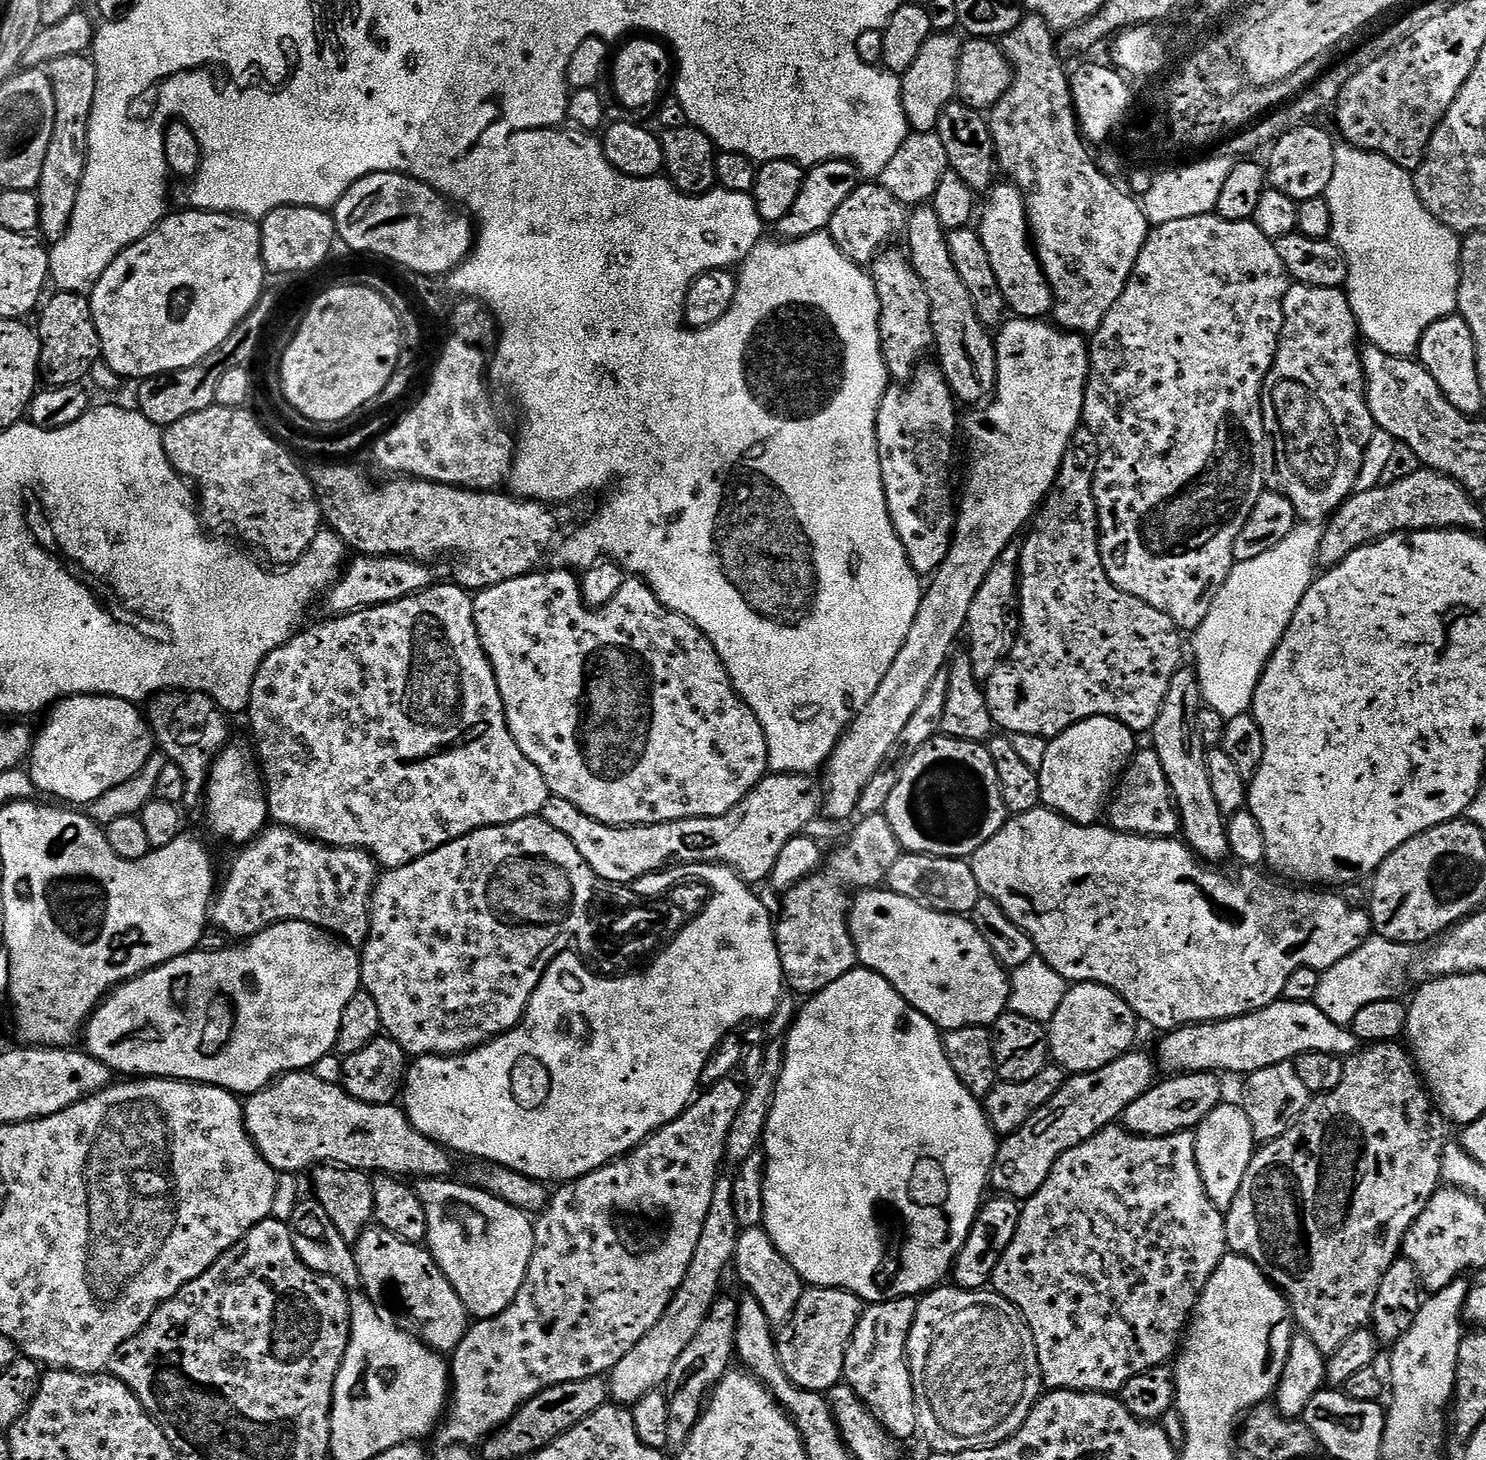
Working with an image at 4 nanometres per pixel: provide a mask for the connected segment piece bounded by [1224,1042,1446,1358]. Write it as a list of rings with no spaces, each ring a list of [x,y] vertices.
[[[1396,1042],[1374,1044],[1357,1051],[1344,1060],[1344,1073],[1338,1090],[1330,1090],[1324,1096],[1309,1099],[1308,1108],[1304,1111],[1302,1123],[1289,1130],[1282,1138],[1269,1140],[1257,1147],[1252,1156],[1250,1166],[1246,1170],[1246,1178],[1242,1178],[1242,1187],[1238,1190],[1238,1198],[1229,1206],[1224,1217],[1228,1252],[1237,1256],[1245,1256],[1264,1271],[1264,1277],[1276,1285],[1288,1301],[1291,1319],[1295,1327],[1303,1335],[1318,1346],[1324,1357],[1333,1356],[1354,1333],[1371,1321],[1374,1310],[1374,1298],[1378,1298],[1378,1286],[1382,1282],[1382,1274],[1401,1255],[1404,1246],[1404,1235],[1414,1226],[1414,1222],[1422,1210],[1430,1202],[1430,1198],[1441,1187],[1440,1167],[1444,1161],[1444,1127],[1446,1121],[1440,1115],[1435,1103],[1430,1099],[1422,1077],[1409,1053]]]

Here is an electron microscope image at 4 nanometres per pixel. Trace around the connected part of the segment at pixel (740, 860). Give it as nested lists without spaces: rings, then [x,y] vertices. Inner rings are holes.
[[[768,774],[753,788],[751,794],[742,798],[734,810],[721,816],[703,816],[697,820],[675,820],[669,824],[645,824],[634,828],[613,828],[611,824],[603,824],[578,810],[566,798],[549,795],[542,813],[542,819],[558,834],[566,834],[570,842],[582,854],[584,861],[602,878],[615,884],[635,885],[638,878],[651,872],[662,872],[669,866],[678,864],[725,864],[727,868],[737,872],[749,885],[756,886],[759,880],[767,881],[771,877],[774,866],[778,862],[778,854],[786,846],[786,842],[801,835],[804,828],[819,812],[822,812],[822,788],[812,781],[808,774]]]

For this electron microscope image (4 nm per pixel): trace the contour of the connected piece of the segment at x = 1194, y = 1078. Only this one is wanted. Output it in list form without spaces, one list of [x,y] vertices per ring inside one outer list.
[[[1190,1072],[1176,1074],[1172,1080],[1161,1079],[1153,1083],[1149,1092],[1142,1094],[1130,1106],[1124,1108],[1122,1117],[1123,1127],[1133,1136],[1173,1136],[1175,1132],[1194,1130],[1210,1114],[1210,1110],[1217,1108],[1225,1099],[1220,1089],[1219,1075],[1210,1072]]]

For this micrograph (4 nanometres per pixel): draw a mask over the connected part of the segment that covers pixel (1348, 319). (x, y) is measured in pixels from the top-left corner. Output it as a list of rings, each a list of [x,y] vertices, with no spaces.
[[[1293,283],[1284,295],[1284,325],[1280,331],[1280,344],[1276,347],[1276,357],[1268,377],[1264,379],[1264,435],[1270,449],[1270,459],[1264,466],[1264,478],[1271,491],[1282,494],[1294,506],[1297,517],[1304,522],[1324,522],[1348,501],[1348,497],[1357,491],[1360,482],[1360,471],[1364,465],[1364,455],[1370,446],[1370,438],[1377,431],[1374,418],[1370,414],[1368,394],[1364,387],[1364,362],[1361,345],[1356,345],[1360,336],[1360,327],[1356,324],[1356,315],[1348,301],[1344,288],[1323,288]]]

